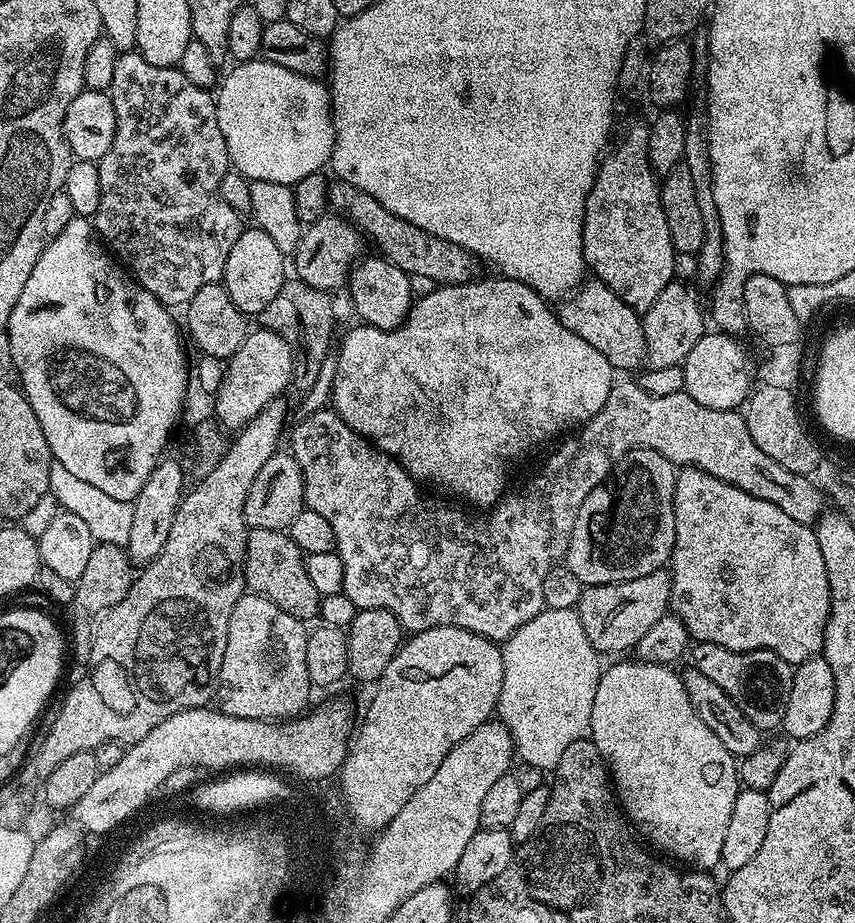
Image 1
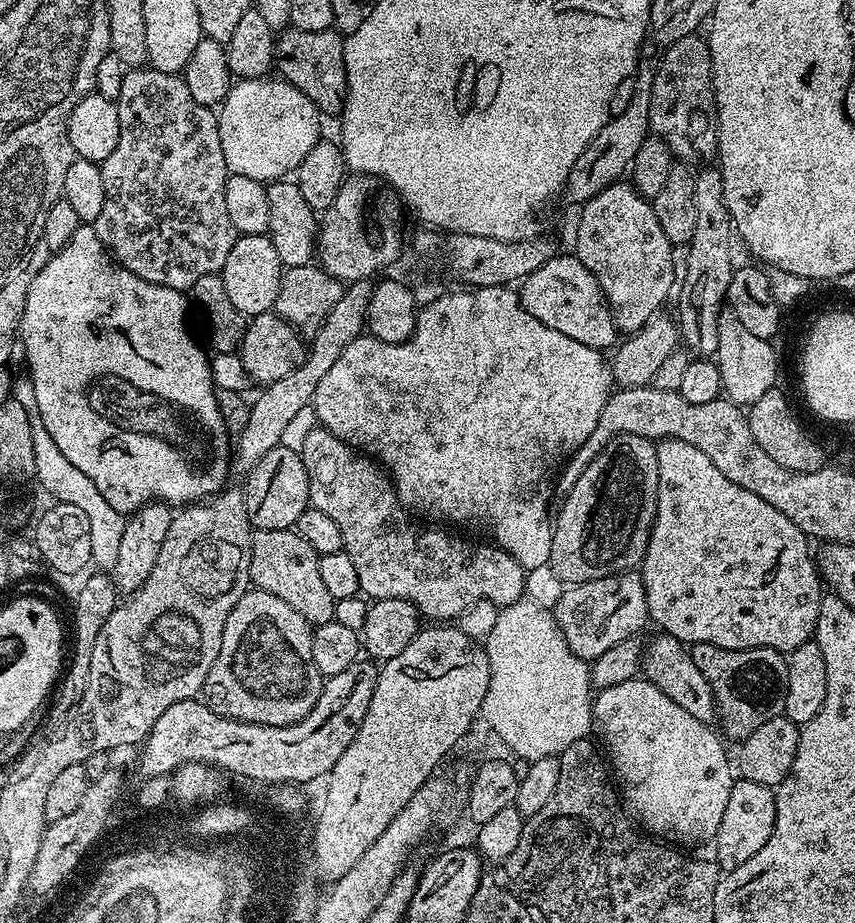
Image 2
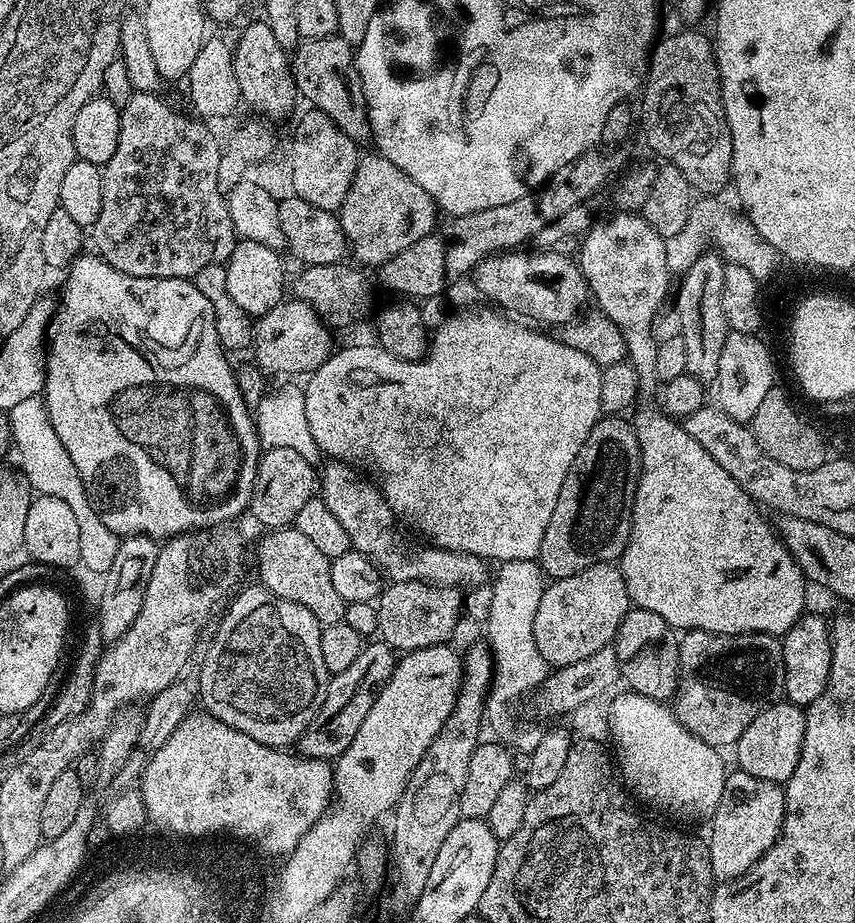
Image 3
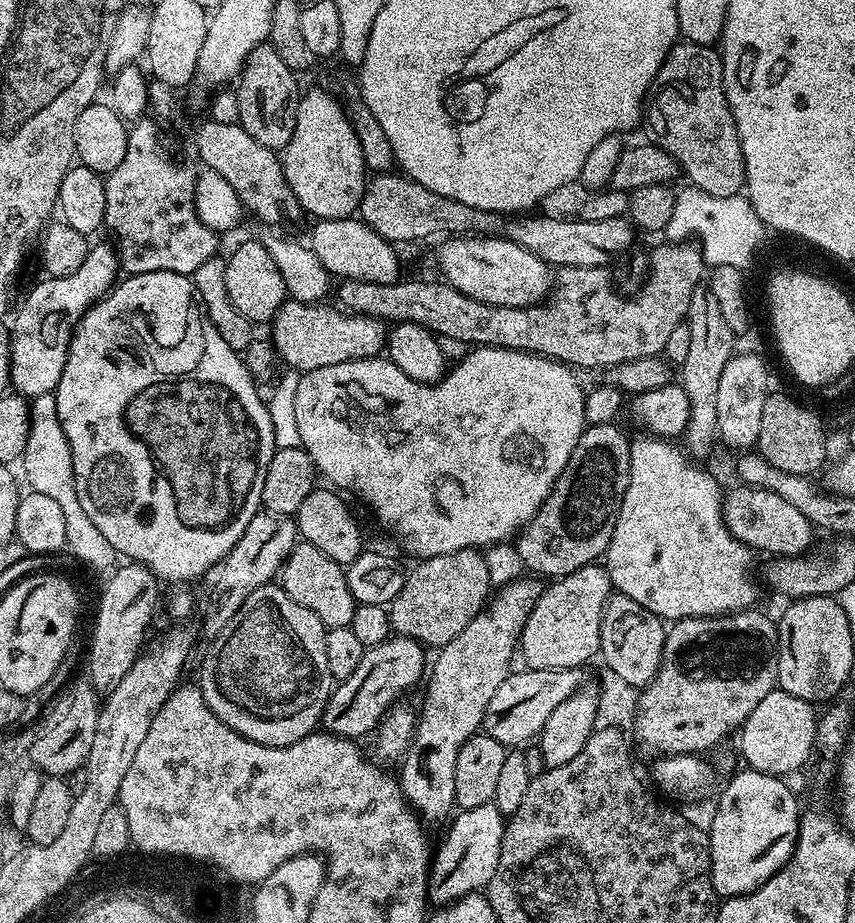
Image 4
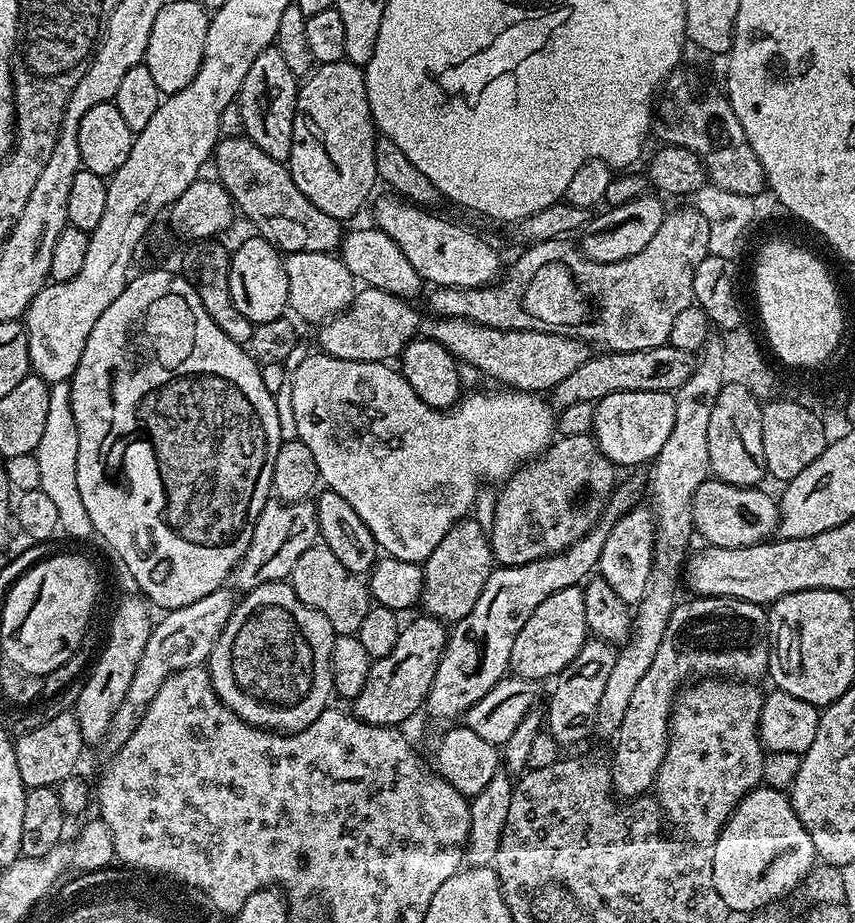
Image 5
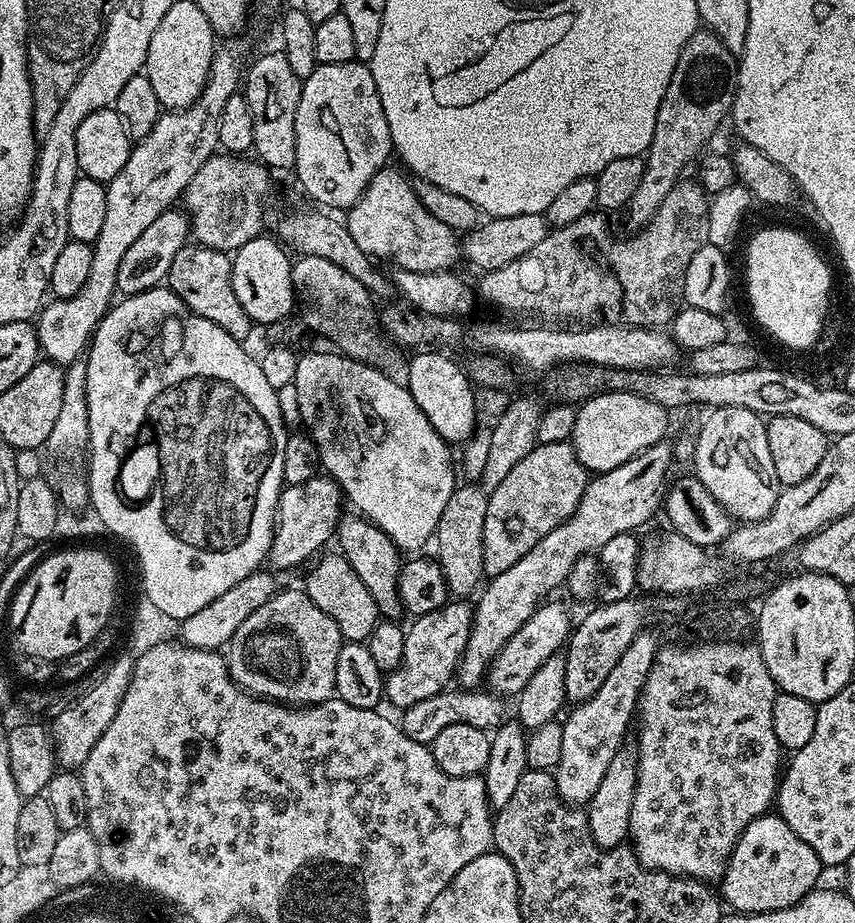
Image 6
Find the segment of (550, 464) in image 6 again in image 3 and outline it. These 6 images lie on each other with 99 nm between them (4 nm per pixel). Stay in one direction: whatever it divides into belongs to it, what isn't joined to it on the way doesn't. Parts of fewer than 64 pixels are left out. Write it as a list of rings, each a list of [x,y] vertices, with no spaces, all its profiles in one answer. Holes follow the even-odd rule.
[[[616,414],[605,415],[590,430],[590,438],[578,450],[550,526],[546,526],[538,563],[545,577],[561,580],[591,564],[615,561],[628,545],[632,529],[632,504],[640,481],[640,447],[631,423]]]

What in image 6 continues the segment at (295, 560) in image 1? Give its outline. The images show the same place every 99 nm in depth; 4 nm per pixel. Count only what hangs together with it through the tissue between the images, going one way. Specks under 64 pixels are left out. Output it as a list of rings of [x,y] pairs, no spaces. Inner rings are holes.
[[[339,554],[323,556],[321,555],[311,565],[313,568],[309,570],[308,577],[302,584],[302,590],[308,595],[310,602],[314,602],[318,610],[322,610],[322,614],[330,614],[330,618],[334,618],[341,637],[345,641],[366,642],[382,619],[378,606],[370,590],[366,590],[362,578],[354,574],[354,566],[350,566],[350,562],[346,562],[344,556]]]

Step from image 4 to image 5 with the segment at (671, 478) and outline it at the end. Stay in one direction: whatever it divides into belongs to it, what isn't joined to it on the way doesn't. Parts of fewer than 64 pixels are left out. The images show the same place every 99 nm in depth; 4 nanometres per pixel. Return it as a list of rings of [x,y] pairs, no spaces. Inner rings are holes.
[[[637,506],[624,516],[619,516],[616,523],[608,529],[606,546],[602,546],[602,554],[598,565],[598,575],[610,582],[610,590],[622,598],[629,606],[640,603],[646,590],[646,582],[650,578],[652,555],[654,554],[654,538],[656,522],[651,511]]]

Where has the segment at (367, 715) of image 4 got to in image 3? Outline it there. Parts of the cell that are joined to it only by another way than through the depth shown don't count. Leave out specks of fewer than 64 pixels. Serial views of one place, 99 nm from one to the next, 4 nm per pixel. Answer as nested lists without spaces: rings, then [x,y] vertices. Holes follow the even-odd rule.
[[[383,642],[365,643],[362,654],[342,674],[332,676],[328,681],[326,698],[322,702],[322,710],[314,714],[314,722],[300,737],[298,748],[303,755],[313,756],[315,760],[335,761],[354,742],[354,734],[362,727],[366,714],[370,714],[370,706],[378,698],[378,694],[390,682],[390,674],[396,668],[398,656],[393,649]]]

